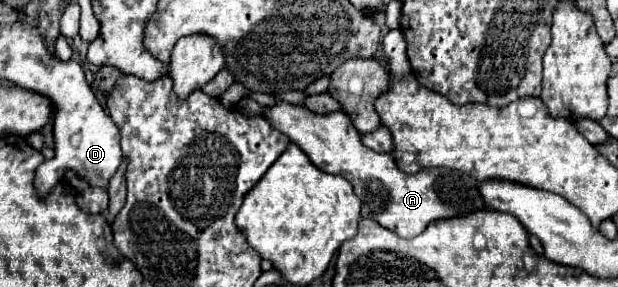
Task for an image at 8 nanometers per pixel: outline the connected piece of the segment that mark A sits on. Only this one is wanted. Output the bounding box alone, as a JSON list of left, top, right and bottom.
[263,100,485,238]

